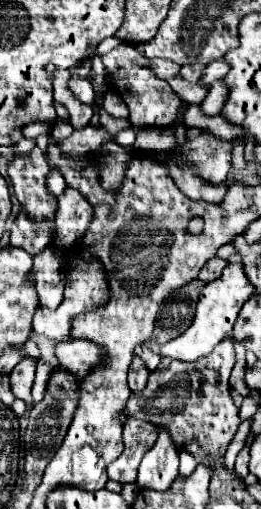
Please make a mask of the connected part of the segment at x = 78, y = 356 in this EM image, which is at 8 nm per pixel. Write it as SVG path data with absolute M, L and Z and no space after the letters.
M60 341L54 345L54 355L58 359L58 369L72 373L74 377L84 379L88 367L92 367L104 355L98 345L88 341Z

